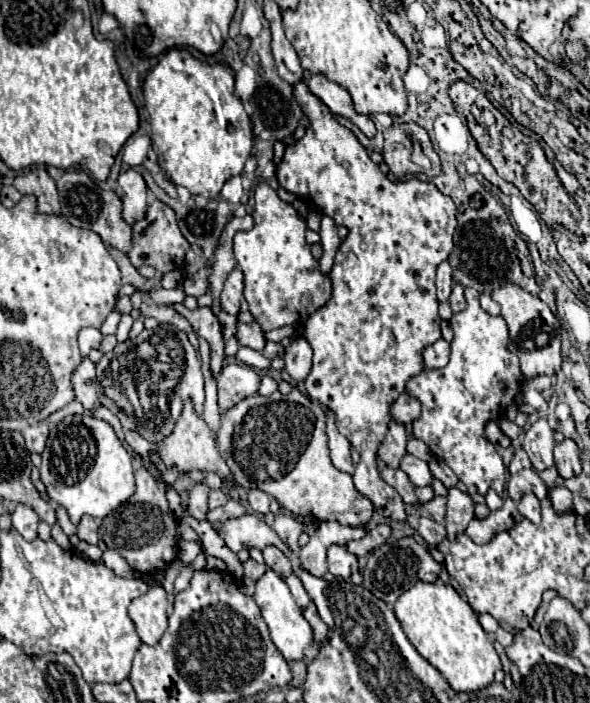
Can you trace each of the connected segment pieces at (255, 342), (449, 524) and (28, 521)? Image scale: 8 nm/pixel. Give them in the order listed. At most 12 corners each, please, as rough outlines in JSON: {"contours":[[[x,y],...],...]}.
{"contours":[[[254,322],[238,324],[236,340],[240,346],[262,350],[266,340]],[[458,488],[448,490],[446,530],[454,540],[474,518],[474,502]],[[16,504],[12,526],[24,540],[36,538],[38,514]]]}

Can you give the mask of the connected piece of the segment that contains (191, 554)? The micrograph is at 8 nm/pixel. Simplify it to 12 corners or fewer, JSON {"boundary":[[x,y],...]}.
{"boundary":[[178,542],[178,558],[194,562],[202,552],[196,542]]}

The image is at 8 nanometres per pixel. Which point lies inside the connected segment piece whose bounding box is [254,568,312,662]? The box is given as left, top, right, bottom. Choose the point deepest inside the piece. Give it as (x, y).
(290, 632)

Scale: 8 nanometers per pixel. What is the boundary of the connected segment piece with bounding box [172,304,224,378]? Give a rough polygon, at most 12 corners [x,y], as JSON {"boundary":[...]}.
{"boundary":[[172,304],[208,340],[210,372],[218,378],[224,362],[224,340],[210,308],[186,310]]}

